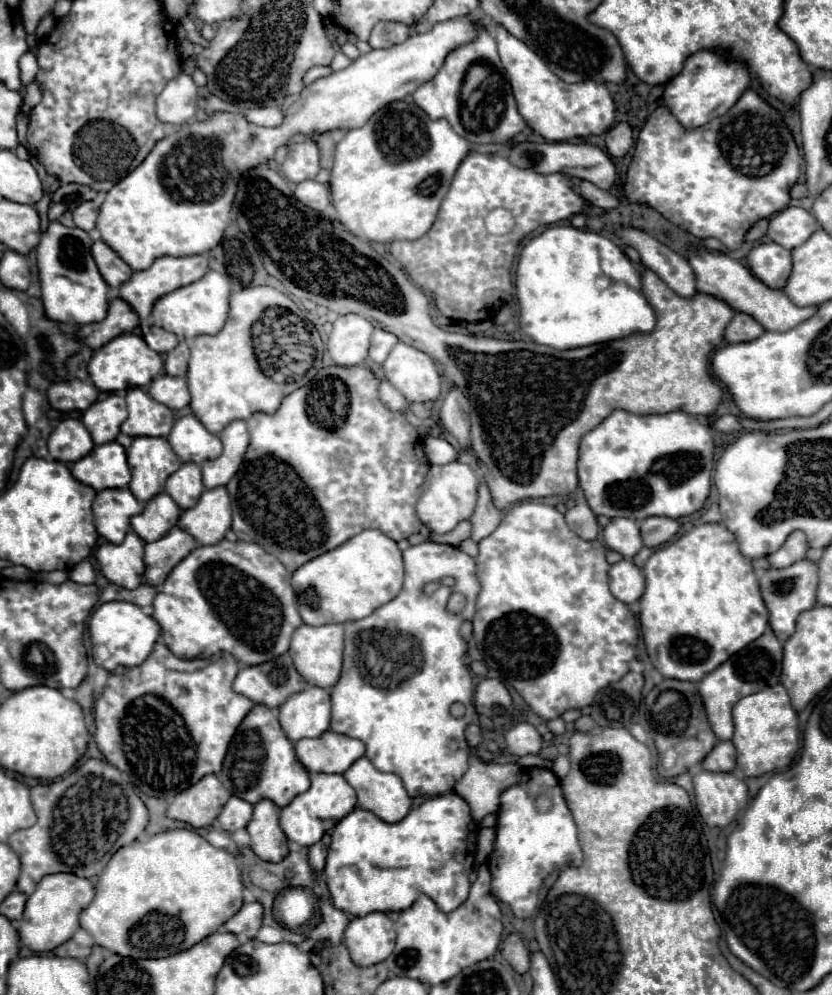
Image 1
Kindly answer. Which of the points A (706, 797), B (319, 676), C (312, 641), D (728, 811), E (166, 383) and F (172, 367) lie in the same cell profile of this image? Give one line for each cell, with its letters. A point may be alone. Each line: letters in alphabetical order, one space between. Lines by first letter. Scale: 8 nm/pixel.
A D
B C
E
F

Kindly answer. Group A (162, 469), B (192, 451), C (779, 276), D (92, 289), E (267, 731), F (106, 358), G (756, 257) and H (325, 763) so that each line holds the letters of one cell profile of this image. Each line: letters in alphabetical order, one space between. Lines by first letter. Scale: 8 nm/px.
A
B
C G
D
E
F
H

